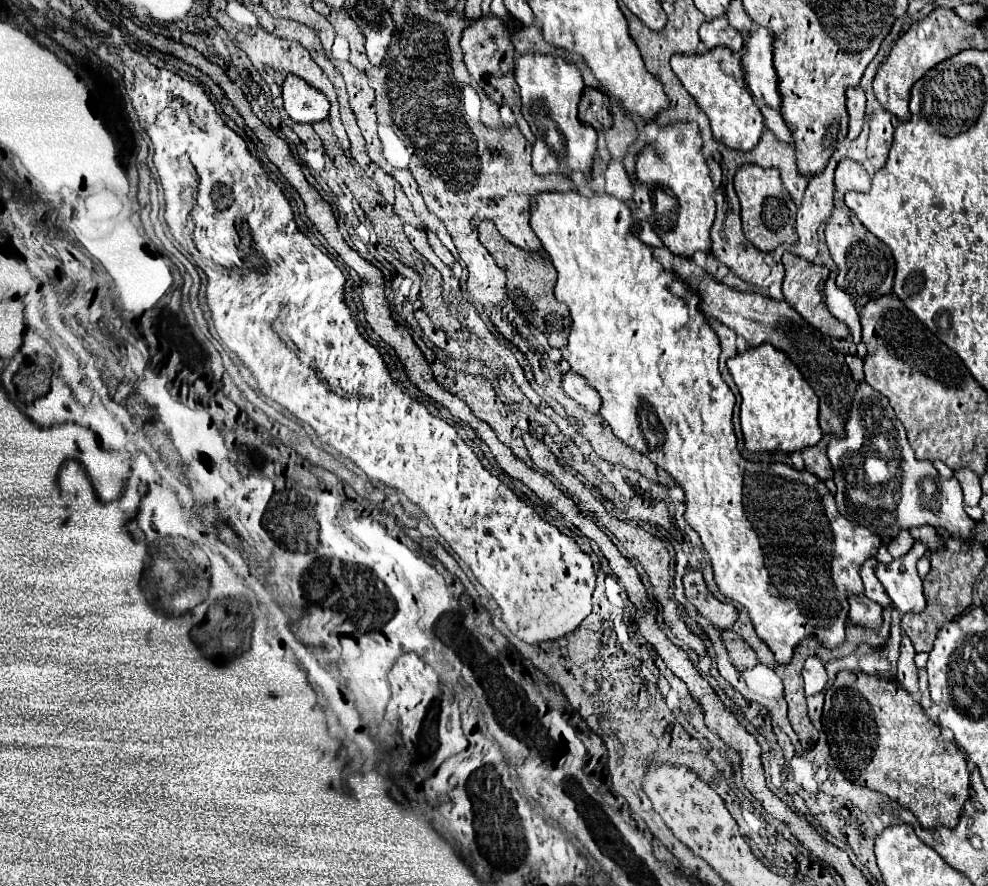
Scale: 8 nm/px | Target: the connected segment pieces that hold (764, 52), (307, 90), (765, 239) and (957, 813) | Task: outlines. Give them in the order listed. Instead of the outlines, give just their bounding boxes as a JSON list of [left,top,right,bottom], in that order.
[[741,28,781,112],[281,76,329,124],[735,164,797,252],[823,672,971,828]]

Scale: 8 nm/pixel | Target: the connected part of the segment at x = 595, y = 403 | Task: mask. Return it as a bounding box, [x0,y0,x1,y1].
[561,372,601,412]

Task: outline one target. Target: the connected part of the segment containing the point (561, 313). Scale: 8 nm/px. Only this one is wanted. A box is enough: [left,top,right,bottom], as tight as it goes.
[479,220,571,348]

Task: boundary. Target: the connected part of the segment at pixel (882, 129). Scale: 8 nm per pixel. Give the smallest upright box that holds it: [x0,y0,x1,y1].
[867,108,899,170]

